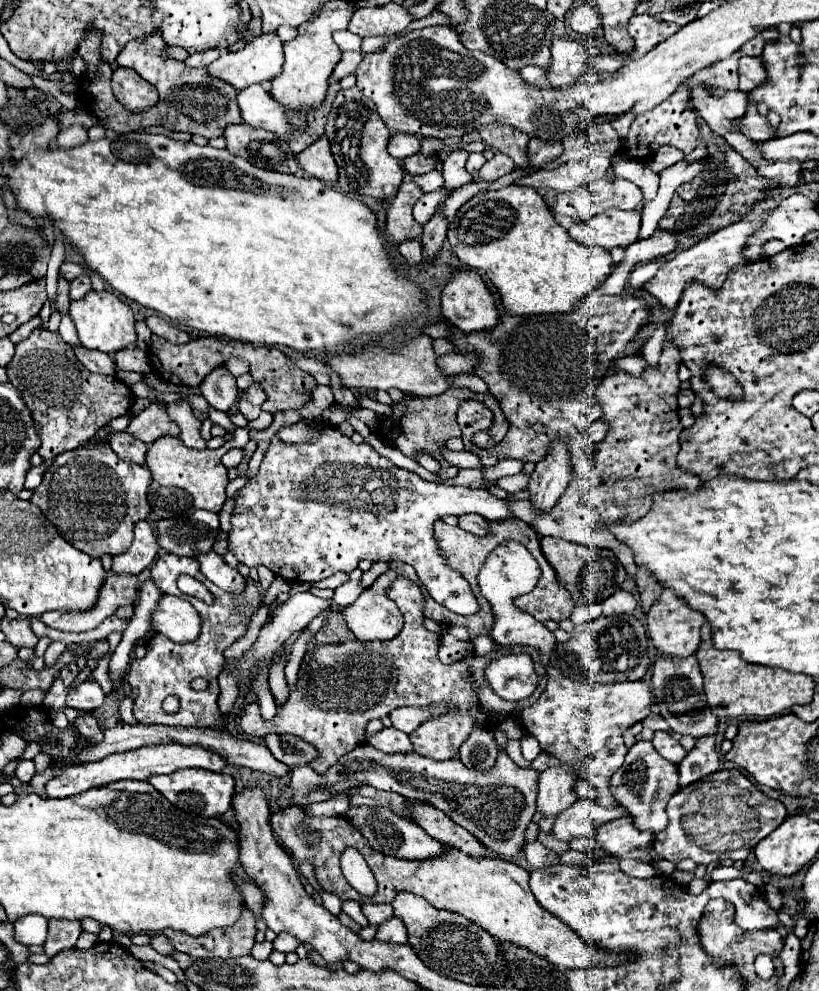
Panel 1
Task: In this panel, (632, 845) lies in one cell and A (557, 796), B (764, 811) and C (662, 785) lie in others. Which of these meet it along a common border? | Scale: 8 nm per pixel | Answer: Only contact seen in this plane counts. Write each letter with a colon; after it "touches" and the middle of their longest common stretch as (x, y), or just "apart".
A: apart
B: touches (653, 842)
C: touches (636, 826)

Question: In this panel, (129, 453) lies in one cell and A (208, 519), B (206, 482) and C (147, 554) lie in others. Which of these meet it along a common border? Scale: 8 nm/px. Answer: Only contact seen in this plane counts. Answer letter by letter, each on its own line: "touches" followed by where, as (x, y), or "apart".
A: apart
B: touches (146, 454)
C: apart

